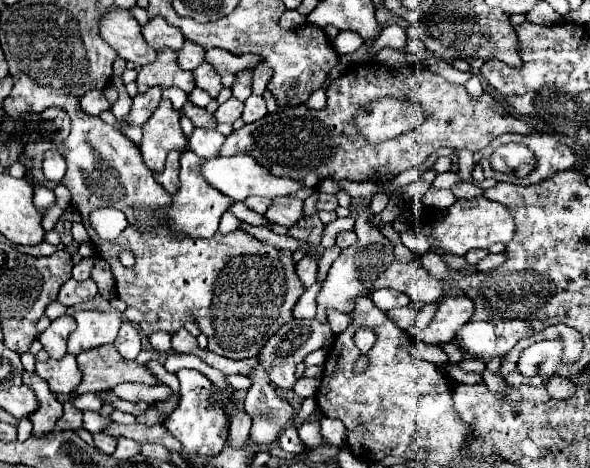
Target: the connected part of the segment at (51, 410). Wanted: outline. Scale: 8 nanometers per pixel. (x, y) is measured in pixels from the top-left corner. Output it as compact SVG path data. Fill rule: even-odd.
M24 372L24 384L34 390L34 394L38 396L38 406L40 406L38 412L34 412L30 416L30 422L34 426L32 436L44 438L46 434L54 432L56 420L62 416L62 404L54 398L50 388L46 386L46 382L42 378L38 378L38 374Z

